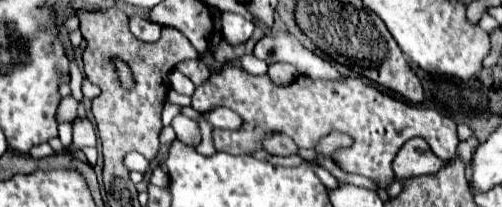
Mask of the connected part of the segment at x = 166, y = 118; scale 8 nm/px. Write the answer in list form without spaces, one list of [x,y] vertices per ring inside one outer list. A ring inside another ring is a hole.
[[[165,103],[162,114],[161,114],[161,120],[163,126],[169,126],[176,115],[178,115],[181,111],[181,107],[176,104],[172,103]]]

